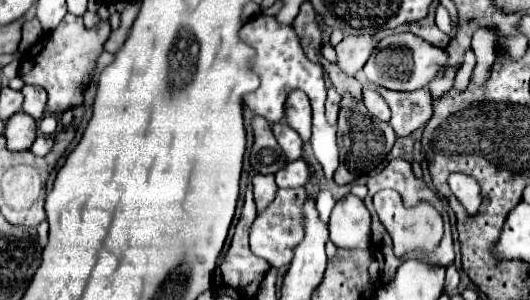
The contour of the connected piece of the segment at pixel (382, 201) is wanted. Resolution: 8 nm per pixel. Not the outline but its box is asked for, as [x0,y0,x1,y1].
[373,190,444,256]

